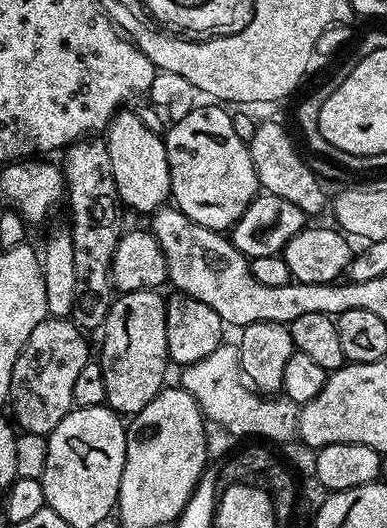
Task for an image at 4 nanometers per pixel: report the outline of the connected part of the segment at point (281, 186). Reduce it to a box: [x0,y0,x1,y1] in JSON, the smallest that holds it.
[249,120,329,215]

